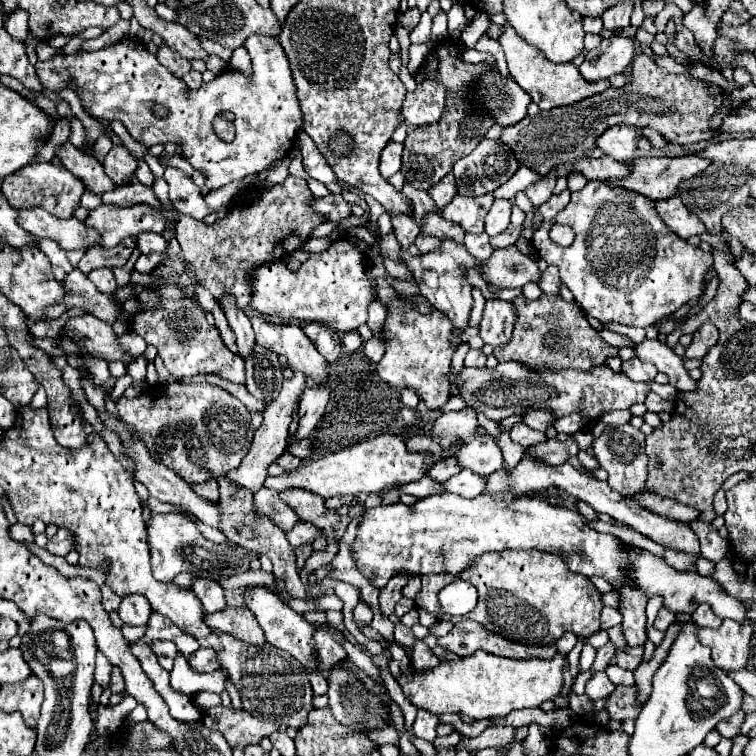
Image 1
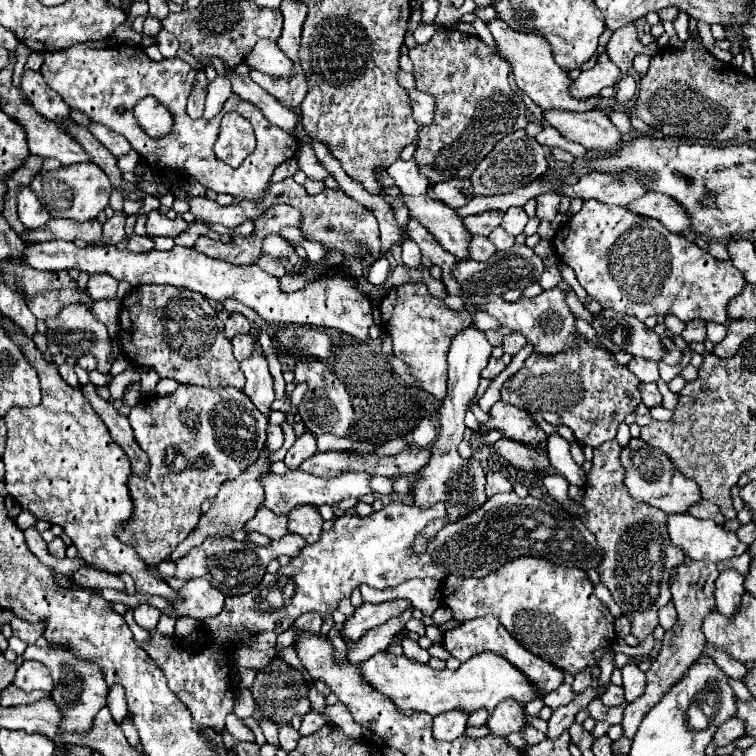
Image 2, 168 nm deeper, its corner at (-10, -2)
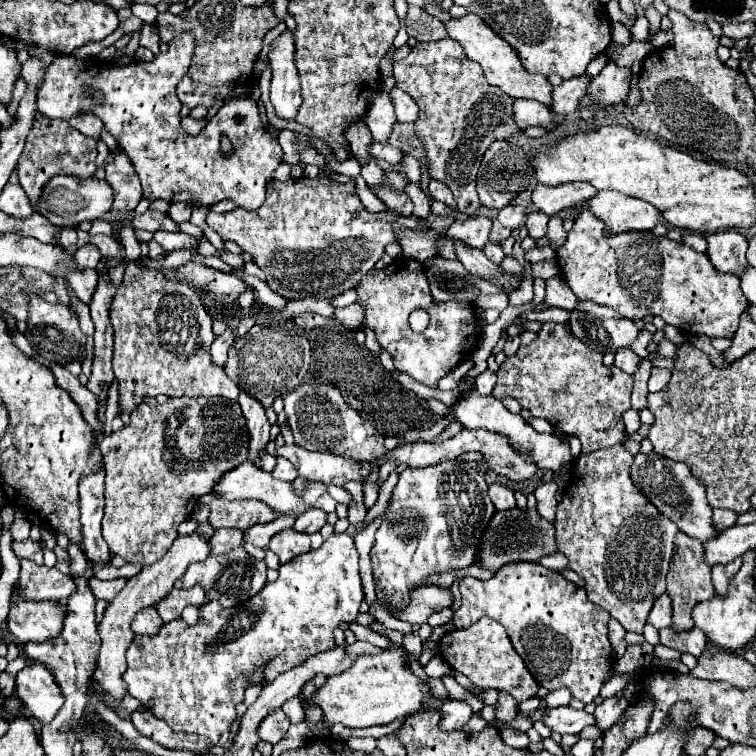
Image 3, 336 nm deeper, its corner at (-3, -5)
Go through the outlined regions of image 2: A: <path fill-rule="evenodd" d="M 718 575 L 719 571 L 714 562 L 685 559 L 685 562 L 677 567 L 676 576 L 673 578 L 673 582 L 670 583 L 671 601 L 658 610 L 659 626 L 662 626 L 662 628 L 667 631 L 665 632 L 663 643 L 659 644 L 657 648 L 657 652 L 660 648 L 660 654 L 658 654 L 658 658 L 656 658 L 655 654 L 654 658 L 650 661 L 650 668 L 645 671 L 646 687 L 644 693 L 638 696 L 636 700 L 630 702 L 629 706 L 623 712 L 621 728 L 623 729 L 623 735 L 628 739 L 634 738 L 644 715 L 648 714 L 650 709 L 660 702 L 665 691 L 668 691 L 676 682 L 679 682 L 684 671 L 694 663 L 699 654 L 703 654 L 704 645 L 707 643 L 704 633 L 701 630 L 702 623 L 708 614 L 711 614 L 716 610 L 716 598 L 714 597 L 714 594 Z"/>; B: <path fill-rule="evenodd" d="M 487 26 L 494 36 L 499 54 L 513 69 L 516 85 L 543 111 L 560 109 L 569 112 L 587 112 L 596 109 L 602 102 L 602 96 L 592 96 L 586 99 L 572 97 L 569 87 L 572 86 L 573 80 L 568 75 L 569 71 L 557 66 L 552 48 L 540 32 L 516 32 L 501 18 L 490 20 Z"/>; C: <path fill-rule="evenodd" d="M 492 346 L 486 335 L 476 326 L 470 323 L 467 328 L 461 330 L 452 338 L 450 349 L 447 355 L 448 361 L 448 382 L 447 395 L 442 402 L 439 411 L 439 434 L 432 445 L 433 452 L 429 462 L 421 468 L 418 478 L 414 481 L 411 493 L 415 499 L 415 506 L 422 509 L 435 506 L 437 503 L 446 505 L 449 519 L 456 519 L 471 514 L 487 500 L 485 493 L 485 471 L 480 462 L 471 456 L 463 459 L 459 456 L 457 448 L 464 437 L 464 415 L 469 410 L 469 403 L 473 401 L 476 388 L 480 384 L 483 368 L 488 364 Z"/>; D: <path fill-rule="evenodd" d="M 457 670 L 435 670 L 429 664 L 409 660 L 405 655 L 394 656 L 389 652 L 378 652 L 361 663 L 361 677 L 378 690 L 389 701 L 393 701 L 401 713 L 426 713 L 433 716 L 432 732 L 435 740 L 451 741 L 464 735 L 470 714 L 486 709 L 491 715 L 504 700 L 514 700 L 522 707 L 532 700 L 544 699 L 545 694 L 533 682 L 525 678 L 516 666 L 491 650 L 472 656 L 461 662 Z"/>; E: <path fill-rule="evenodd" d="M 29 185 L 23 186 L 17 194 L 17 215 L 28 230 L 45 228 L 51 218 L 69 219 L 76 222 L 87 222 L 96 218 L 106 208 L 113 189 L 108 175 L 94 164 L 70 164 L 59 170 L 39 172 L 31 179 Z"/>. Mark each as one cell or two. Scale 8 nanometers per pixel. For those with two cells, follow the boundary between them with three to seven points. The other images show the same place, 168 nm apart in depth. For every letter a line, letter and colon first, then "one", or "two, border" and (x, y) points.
A: two, border (671, 601), (675, 608), (676, 620), (667, 631)
B: one
C: one
D: two, border (469, 714), (460, 709), (450, 709), (433, 716)
E: two, border (29, 185), (29, 189), (53, 217)

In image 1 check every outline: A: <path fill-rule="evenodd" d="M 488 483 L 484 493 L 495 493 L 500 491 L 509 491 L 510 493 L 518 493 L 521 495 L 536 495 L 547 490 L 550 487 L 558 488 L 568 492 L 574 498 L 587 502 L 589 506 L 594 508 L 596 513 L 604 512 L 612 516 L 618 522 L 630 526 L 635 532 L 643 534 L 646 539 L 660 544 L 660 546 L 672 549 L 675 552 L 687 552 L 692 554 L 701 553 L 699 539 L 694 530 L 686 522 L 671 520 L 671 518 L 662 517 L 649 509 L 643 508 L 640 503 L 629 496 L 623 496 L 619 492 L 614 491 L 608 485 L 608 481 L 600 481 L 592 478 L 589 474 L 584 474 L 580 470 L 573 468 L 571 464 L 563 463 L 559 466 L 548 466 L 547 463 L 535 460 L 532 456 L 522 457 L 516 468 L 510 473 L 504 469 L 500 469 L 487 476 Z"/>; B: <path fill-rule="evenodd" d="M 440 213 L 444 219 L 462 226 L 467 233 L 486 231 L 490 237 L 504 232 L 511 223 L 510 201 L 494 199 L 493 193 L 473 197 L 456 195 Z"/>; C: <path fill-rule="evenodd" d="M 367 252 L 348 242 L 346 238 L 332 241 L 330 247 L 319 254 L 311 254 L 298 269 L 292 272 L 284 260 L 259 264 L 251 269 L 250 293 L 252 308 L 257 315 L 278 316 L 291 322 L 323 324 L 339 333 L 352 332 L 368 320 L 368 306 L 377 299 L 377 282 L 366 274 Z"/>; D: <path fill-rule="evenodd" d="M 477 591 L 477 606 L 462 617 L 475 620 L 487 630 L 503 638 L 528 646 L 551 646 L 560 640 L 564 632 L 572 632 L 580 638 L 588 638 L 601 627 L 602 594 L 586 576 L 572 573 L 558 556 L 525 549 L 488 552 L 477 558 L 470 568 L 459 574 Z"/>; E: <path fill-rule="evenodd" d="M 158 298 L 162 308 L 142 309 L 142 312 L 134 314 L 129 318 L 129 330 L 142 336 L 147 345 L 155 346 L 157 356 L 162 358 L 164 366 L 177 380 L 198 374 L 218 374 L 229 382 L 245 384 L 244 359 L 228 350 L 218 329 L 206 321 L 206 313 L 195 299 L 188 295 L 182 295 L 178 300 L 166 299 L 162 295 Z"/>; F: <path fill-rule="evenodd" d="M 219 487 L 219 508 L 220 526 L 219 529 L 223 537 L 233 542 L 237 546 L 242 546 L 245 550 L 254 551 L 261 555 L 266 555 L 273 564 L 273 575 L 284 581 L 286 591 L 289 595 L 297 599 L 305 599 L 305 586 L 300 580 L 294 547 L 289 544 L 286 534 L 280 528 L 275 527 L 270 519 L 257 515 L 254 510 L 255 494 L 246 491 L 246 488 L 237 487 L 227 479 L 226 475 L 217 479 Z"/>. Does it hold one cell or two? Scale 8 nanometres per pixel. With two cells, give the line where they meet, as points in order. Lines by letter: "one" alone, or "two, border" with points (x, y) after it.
A: one
B: two, border (494, 199), (484, 217), (485, 230)
C: one
D: one
E: one
F: one

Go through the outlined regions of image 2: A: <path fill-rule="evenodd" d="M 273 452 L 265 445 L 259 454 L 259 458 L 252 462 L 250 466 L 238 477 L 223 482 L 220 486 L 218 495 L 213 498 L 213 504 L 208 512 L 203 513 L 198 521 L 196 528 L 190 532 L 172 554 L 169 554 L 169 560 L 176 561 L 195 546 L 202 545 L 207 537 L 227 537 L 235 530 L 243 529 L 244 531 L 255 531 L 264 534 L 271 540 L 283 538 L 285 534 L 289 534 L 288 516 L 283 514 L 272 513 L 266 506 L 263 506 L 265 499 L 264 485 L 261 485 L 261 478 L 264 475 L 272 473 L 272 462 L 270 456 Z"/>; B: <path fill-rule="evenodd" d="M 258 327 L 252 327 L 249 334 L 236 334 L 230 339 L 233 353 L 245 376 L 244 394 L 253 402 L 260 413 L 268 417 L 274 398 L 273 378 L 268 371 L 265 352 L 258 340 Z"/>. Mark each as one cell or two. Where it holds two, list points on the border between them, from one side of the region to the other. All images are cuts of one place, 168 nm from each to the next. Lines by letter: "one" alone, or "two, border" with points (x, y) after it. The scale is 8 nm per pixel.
A: two, border (262, 504), (255, 514), (243, 525), (243, 528)
B: two, border (249, 334), (252, 340), (252, 352), (239, 362)

